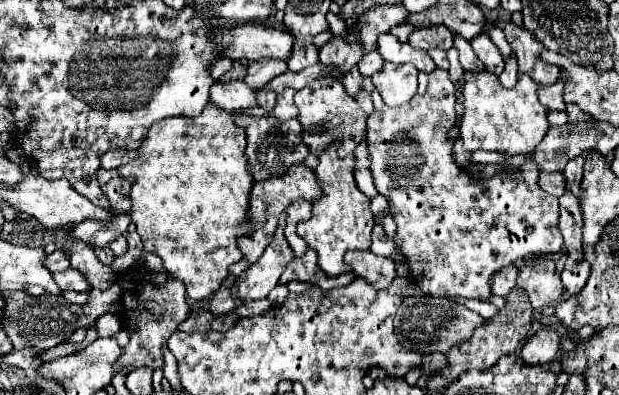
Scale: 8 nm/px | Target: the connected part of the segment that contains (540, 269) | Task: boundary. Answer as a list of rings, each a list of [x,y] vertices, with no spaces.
[[[550,259],[524,263],[518,273],[518,285],[526,289],[534,309],[544,309],[562,299],[564,287],[556,273],[556,263]]]

